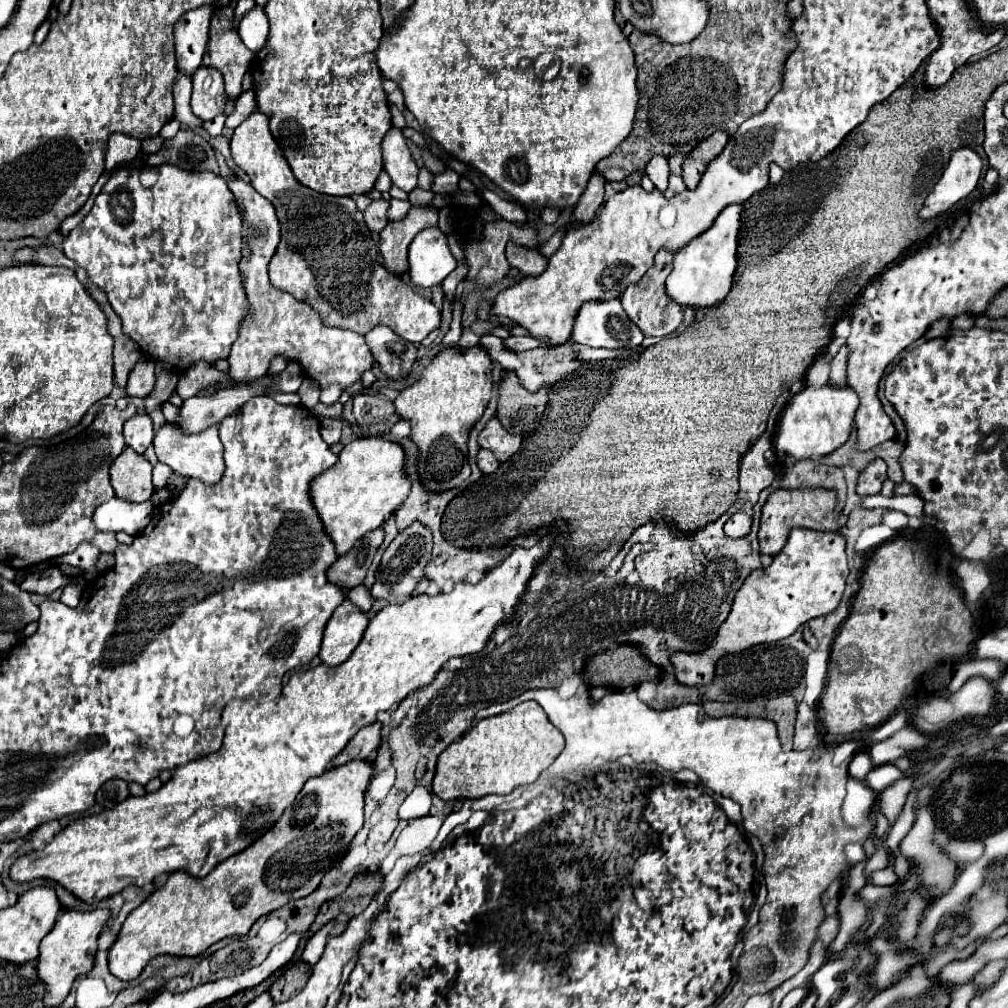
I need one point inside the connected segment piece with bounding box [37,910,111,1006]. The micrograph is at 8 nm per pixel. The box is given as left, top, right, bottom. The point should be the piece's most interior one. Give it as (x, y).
(68, 950)

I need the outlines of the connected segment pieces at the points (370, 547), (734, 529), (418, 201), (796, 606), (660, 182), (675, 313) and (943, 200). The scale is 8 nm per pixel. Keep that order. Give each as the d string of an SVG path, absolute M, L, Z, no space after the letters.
M375 528L361 536L355 546L347 554L339 556L339 560L327 570L327 578L335 584L343 584L343 588L347 590L363 584L367 568L371 566L373 556L383 542L383 536L383 528Z
M735 514L731 516L731 520L725 522L725 534L729 538L743 538L747 536L751 530L751 516L747 514Z
M417 187L409 193L409 200L412 205L424 206L431 202L434 194L432 190L425 191Z
M809 528L791 530L787 544L773 556L773 562L767 568L753 570L745 578L743 586L735 594L727 620L721 624L717 638L711 644L711 650L695 656L683 652L671 656L677 678L689 686L709 684L715 672L715 660L721 658L723 652L741 652L755 644L789 638L807 620L833 612L841 602L847 576L845 536L839 532L817 532Z
M653 156L645 168L647 176L651 178L651 182L655 184L655 188L659 188L661 192L665 192L667 188L667 178L669 178L669 166L667 166L667 158L665 156Z
M661 248L655 254L655 262L649 268L649 272L637 284L631 284L621 296L627 316L641 328L645 336L659 336L659 338L669 336L683 322L683 306L675 304L675 300L671 302L671 296L667 296L665 292L665 280L671 274L671 264L673 264L673 252L667 252L667 248Z
M959 148L953 152L949 166L945 168L943 176L931 190L921 210L921 218L929 220L937 214L949 210L955 202L971 194L981 176L981 158L971 148Z

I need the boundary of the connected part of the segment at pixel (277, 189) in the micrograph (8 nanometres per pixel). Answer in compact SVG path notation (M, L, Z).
M255 110L245 122L235 128L235 134L231 138L231 154L235 164L249 176L251 186L275 206L281 224L281 242L269 264L269 278L275 288L307 302L315 312L319 312L323 324L353 330L357 334L367 334L375 326L387 326L401 338L413 344L421 344L429 332L439 328L441 312L435 308L435 304L415 294L399 276L387 272L381 266L377 244L373 242L363 214L357 210L355 202L351 198L325 196L299 184L269 132L269 118L265 114Z

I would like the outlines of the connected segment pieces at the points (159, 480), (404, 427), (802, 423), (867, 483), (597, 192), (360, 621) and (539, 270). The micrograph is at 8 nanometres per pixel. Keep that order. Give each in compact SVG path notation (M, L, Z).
M159 462L159 464L153 468L153 486L155 486L155 488L165 486L165 484L167 484L167 480L171 478L171 474L173 474L173 470Z
M401 418L401 420L399 420L399 422L397 422L397 424L395 424L395 426L389 430L389 434L391 434L393 438L401 440L401 438L407 438L407 436L411 434L411 430L409 430L409 428L411 428L411 422Z
M847 386L833 388L805 388L791 398L787 408L781 414L779 430L775 436L777 454L783 452L795 460L817 460L819 456L827 456L845 444L849 432L853 428L853 416L859 406L855 392Z
M877 458L877 460L873 460L873 462L859 474L857 494L861 494L861 496L879 494L885 480L887 480L887 464Z
M597 174L591 176L591 180L573 212L573 222L591 222L595 218L595 212L599 210L599 206L603 202L603 184L605 184L605 180L601 176L597 176Z
M345 600L325 626L319 658L327 666L343 664L361 642L361 636L369 624L369 618Z
M507 242L505 256L521 276L541 276L547 268L547 258L537 248L525 248L515 242Z

